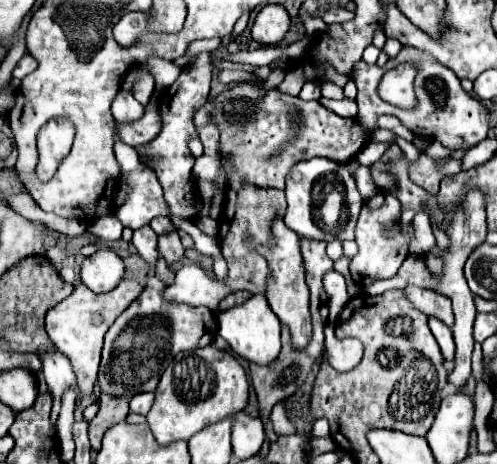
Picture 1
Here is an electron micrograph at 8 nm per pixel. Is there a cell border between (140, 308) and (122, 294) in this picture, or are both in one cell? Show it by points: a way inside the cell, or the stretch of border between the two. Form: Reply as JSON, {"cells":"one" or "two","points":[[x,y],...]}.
{"cells":"two","points":[[98,376],[106,332],[114,324],[116,318],[140,296],[143,292],[143,287]]}

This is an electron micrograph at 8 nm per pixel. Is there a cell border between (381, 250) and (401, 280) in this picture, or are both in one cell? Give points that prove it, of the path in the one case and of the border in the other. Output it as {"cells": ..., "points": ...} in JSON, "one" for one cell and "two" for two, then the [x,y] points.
{"cells":"two","points":[[364,290],[376,280],[387,280],[395,276],[402,262],[409,255]]}

